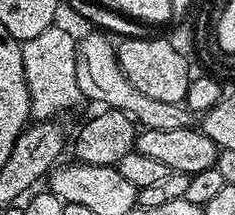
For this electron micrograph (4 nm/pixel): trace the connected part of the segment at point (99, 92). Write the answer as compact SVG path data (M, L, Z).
M93 30L86 38L77 43L76 80L83 99L92 100L99 106L124 111L133 116L145 129L161 130L194 126L196 116L183 103L167 104L164 101L145 97L132 85L119 66L117 47L105 33Z

